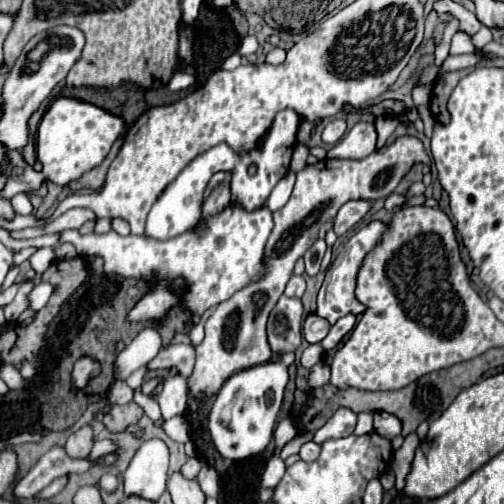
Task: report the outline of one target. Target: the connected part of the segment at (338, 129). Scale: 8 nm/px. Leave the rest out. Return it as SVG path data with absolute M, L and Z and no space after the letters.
M343 118L331 120L331 122L327 122L327 126L323 130L323 142L333 146L333 144L337 144L345 136L345 132L347 132L347 124L345 124Z

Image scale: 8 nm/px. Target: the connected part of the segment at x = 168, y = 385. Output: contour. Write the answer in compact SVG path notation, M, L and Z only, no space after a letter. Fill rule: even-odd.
M181 374L169 376L163 382L163 390L157 396L163 418L173 418L177 414L185 414L187 410L187 380Z

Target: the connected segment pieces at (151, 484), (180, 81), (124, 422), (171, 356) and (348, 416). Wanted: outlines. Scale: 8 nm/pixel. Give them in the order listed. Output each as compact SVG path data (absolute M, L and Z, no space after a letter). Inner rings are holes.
M147 440L135 452L123 474L125 496L139 496L157 502L167 484L169 450L161 440Z
M177 72L177 74L171 78L169 88L171 88L173 92L179 92L179 90L191 88L193 84L195 84L195 78L193 78L191 74L187 74L187 72Z
M129 402L125 406L113 406L103 416L103 424L111 432L123 432L129 424L137 424L141 416L143 416L143 410L135 402Z
M169 344L165 346L153 362L149 362L149 368L163 368L163 366L175 366L185 378L191 376L195 366L195 348L191 344Z
M339 408L313 436L313 440L317 444L323 444L325 440L331 440L331 438L343 438L343 436L349 436L353 430L355 430L355 424L357 424L357 414L349 408Z

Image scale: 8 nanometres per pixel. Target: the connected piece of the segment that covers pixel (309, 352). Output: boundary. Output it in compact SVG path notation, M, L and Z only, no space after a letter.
M315 344L315 346L307 346L305 350L303 350L303 354L301 354L301 366L303 368L313 368L317 362L321 362L321 358L323 358L323 354L325 354L325 350L323 350L323 346L321 344Z

